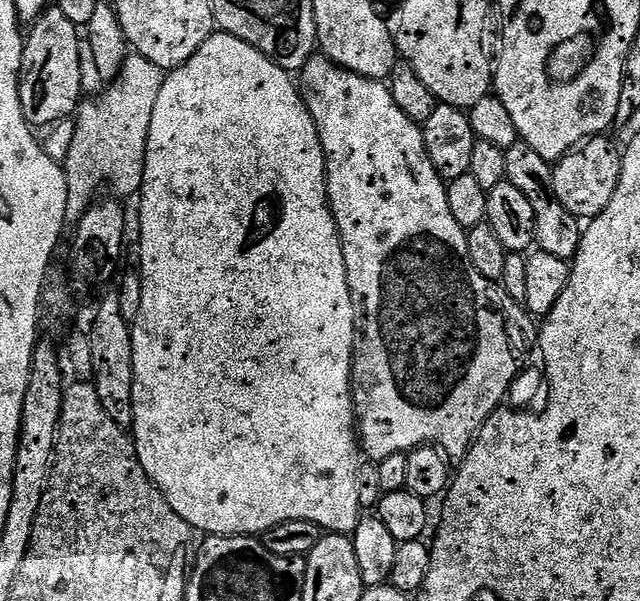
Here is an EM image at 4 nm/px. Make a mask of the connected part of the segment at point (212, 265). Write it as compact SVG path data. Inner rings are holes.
M216 30L216 31L213 31L213 33L212 33L212 35L211 35L211 36L209 36L209 37L208 37L208 40L207 40L207 41L206 41L206 42L202 42L202 46L198 46L198 50L197 50L197 51L196 51L196 53L194 53L194 54L193 54L193 56L191 56L191 58L190 58L190 59L189 59L189 60L187 60L187 61L186 61L186 62L185 62L185 64L183 64L183 65L182 65L182 66L178 66L178 67L177 67L177 68L174 68L174 69L171 69L171 71L169 71L169 72L168 72L168 73L167 73L167 75L165 75L165 78L164 78L164 81L163 81L163 82L162 82L162 90L158 90L158 102L157 102L157 103L156 103L156 104L155 104L155 105L154 105L154 114L153 114L153 116L152 116L152 117L150 117L150 134L149 134L149 135L148 135L148 141L147 141L147 142L146 142L146 166L145 166L145 167L144 167L144 184L143 184L143 185L142 185L142 187L141 187L141 188L140 188L140 190L139 190L139 193L138 193L138 201L139 201L139 200L140 200L140 269L138 269L138 275L139 275L139 278L140 278L140 281L141 281L141 282L142 282L142 307L140 307L140 308L139 308L139 310L138 310L138 318L137 318L137 319L136 319L136 320L133 320L133 321L131 321L131 324L130 324L130 327L131 327L131 333L132 333L132 344L133 344L133 424L132 424L132 427L131 427L131 429L130 429L130 435L131 435L131 437L132 437L132 439L133 439L133 441L134 441L134 443L135 443L135 445L136 445L136 453L137 453L137 454L138 454L138 462L142 462L142 470L146 470L146 474L147 474L147 475L148 475L148 477L150 477L150 479L151 479L151 480L152 480L152 481L153 481L153 482L154 482L154 486L155 486L155 487L156 487L156 489L157 489L157 490L159 490L159 491L160 491L160 492L161 492L161 494L162 494L162 495L164 495L164 497L165 497L165 498L166 498L166 502L167 502L167 503L168 503L168 505L169 505L169 506L170 506L170 507L171 507L171 508L172 508L172 509L173 509L173 510L174 510L174 514L178 514L178 518L182 518L182 519L183 519L183 520L184 520L184 521L185 521L185 522L187 522L187 523L188 523L188 525L189 525L189 526L190 526L190 527L192 527L192 529L193 529L193 530L195 530L195 531L196 531L196 532L197 532L197 533L200 533L200 534L207 534L207 535L210 535L210 536L255 536L255 537L259 537L259 536L260 536L260 535L261 535L261 534L263 534L263 533L265 533L265 532L268 532L268 531L270 531L270 530L271 530L271 528L274 528L274 527L277 527L277 526L279 526L279 524L282 524L282 523L286 523L286 522L298 522L298 521L299 521L299 520L301 520L301 521L302 521L302 522L310 522L310 523L314 523L314 524L316 524L316 525L317 525L317 527L319 527L319 528L320 528L320 529L321 529L321 530L323 530L323 531L324 531L324 532L325 532L325 533L328 533L328 534L351 534L351 533L353 533L353 532L355 532L355 530L356 530L356 527L357 527L357 526L358 526L358 522L359 522L359 521L360 521L360 520L361 520L361 519L362 519L362 509L361 509L361 507L360 507L360 504L359 504L359 502L358 502L358 490L357 490L357 489L356 489L356 470L357 470L357 465L358 465L358 458L356 458L356 452L357 452L357 456L358 456L358 421L357 421L357 419L356 419L356 406L355 406L355 404L353 404L353 403L352 403L352 351L353 351L353 350L354 350L354 338L355 338L355 337L356 337L356 319L355 319L355 318L354 318L354 302L353 302L353 301L352 301L352 299L351 299L351 298L350 298L350 286L349 286L349 285L348 285L348 279L347 279L347 278L346 278L346 258L345 258L345 257L344 257L344 255L343 255L343 254L342 254L342 242L341 242L341 241L340 241L340 235L339 235L339 234L338 234L338 230L337 230L337 229L336 229L336 219L335 219L335 218L334 218L334 214L333 214L333 213L332 213L332 207L331 207L331 206L330 206L330 202L329 202L329 201L328 201L328 171L327 171L327 170L326 170L326 166L325 166L325 165L324 165L324 151L323 151L323 150L322 150L322 142L321 142L321 141L320 141L320 135L319 135L319 134L318 134L318 130L317 130L317 129L316 129L316 123L315 123L315 122L314 122L314 118L313 118L313 117L312 117L312 115L311 115L311 114L310 114L310 110L309 110L309 109L308 109L308 107L306 107L306 105L304 105L304 97L303 97L303 96L301 96L301 95L300 95L300 90L299 90L299 87L298 87L298 84L297 84L297 81L296 81L296 80L295 80L295 79L293 79L293 77L292 77L292 76L291 76L291 75L290 75L290 73L289 73L289 72L287 72L287 70L285 70L285 69L284 69L284 68L279 68L279 66L277 66L277 64L275 64L275 63L274 63L274 61L273 61L273 60L272 60L272 59L270 59L270 58L269 58L269 57L268 57L268 56L267 56L267 55L266 55L266 54L262 54L262 53L261 53L261 52L259 52L259 50L257 50L257 48L255 48L255 47L254 47L254 46L250 46L250 45L249 45L249 44L247 44L247 43L246 43L246 42L242 42L242 38L238 38L238 37L237 37L237 36L232 36L232 35L231 35L231 34L229 34L229 33L228 33L228 32L222 32L222 31L219 31L219 30Z

